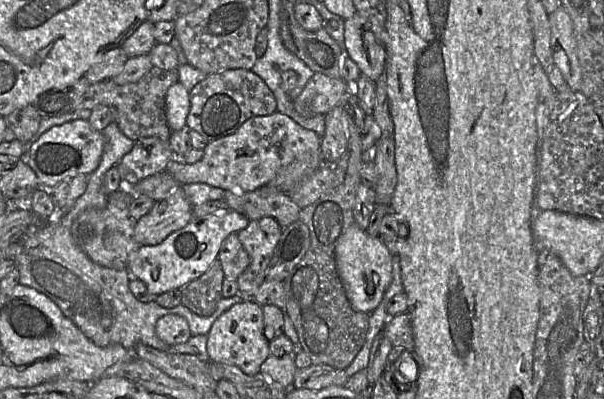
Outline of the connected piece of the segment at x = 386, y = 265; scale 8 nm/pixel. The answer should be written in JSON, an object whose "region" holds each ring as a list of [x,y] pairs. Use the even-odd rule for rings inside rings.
{"region":[[[353,223],[343,234],[335,248],[336,267],[351,306],[368,315],[380,304],[392,277],[393,254],[380,237],[372,237]]]}

